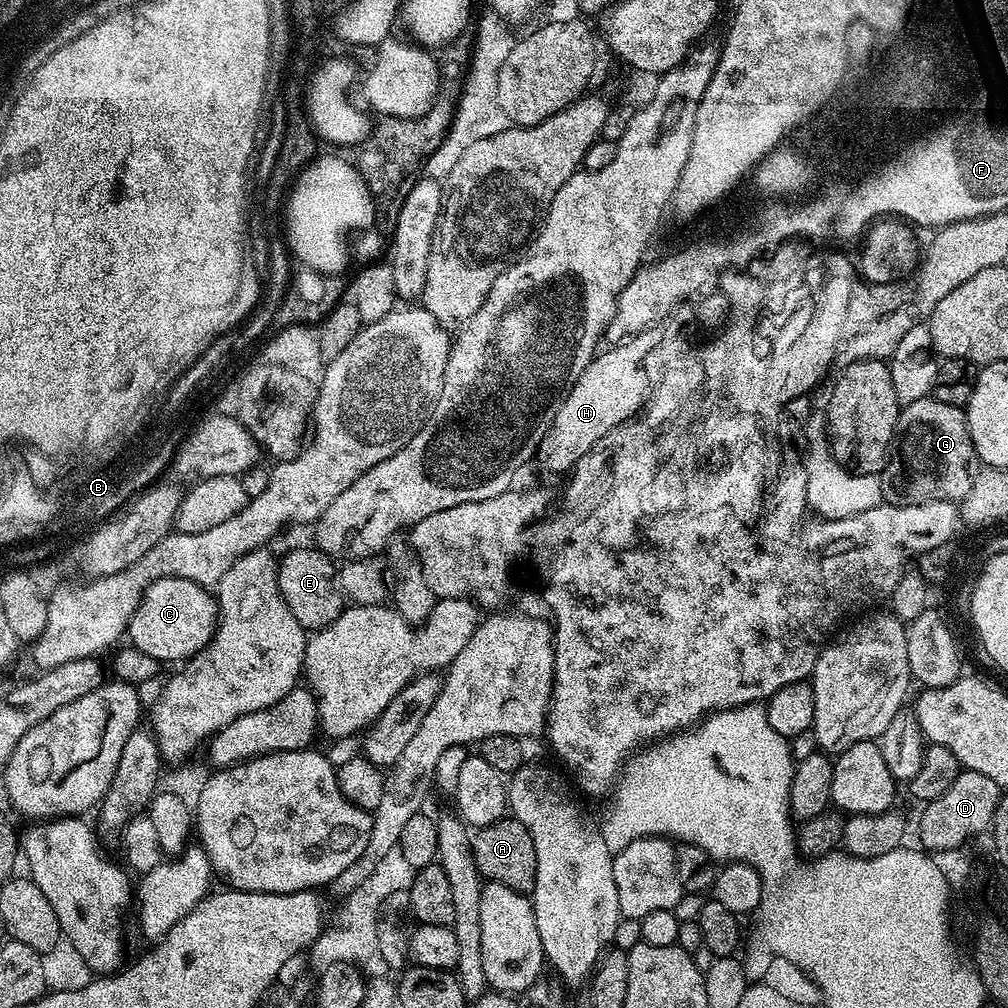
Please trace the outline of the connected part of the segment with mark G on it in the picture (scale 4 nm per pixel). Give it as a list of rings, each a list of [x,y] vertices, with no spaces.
[[[933,395],[905,404],[896,423],[891,455],[878,476],[883,503],[910,506],[935,500],[962,502],[970,494],[975,460],[964,408],[938,402]]]

